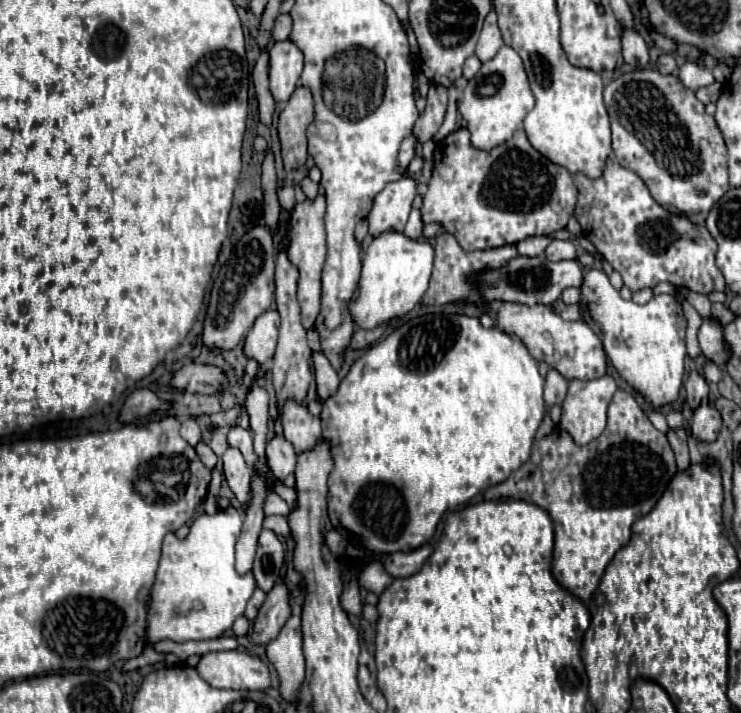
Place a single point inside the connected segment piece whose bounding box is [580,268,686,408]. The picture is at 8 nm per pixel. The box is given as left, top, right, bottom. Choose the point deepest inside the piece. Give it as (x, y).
(645, 342)

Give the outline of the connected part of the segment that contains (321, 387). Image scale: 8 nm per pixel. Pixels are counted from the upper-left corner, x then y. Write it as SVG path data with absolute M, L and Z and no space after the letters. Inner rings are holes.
M314 362L314 366L316 366L316 370L320 370L320 372L314 372L318 396L320 396L320 400L328 400L330 396L336 394L340 378L336 378L336 372L332 372L330 362Z

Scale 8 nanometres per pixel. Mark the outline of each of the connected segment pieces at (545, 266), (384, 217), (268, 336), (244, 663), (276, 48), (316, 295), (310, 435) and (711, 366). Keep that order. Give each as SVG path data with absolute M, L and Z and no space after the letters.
M518 256L508 262L508 266L502 266L500 270L488 270L478 276L478 292L482 294L482 300L498 300L498 302L518 302L518 304L554 304L564 288L580 286L582 284L582 268L576 260L562 260L562 262L550 262L542 256L526 258Z
M406 174L396 182L390 182L374 200L372 212L368 214L370 234L382 234L396 226L396 230L404 230L412 200L416 196L416 182Z
M276 310L264 312L252 326L244 342L244 356L260 364L268 364L276 352L280 316Z
M208 652L200 658L196 666L202 680L212 688L232 688L232 690L264 690L270 686L270 674L262 660L236 652Z
M274 42L270 50L270 92L278 104L288 102L302 74L302 50L290 42Z
M318 194L314 200L304 200L294 206L290 216L292 220L292 234L290 234L290 248L288 258L300 270L298 280L298 302L302 308L302 324L310 330L320 314L320 274L326 260L326 228L324 228L324 212L326 200L324 194Z
M286 400L280 408L280 422L284 428L284 436L294 444L296 452L304 452L316 444L322 436L320 420L308 414L306 406L296 400Z
M706 362L704 364L704 378L708 380L708 382L720 382L722 380L722 370L720 370L720 366L718 364L714 364L714 362Z

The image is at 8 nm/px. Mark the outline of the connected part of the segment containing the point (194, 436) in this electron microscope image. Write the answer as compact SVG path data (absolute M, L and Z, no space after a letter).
M188 418L188 420L182 422L180 436L182 436L190 446L196 446L198 442L202 442L202 430L200 430L196 418Z

